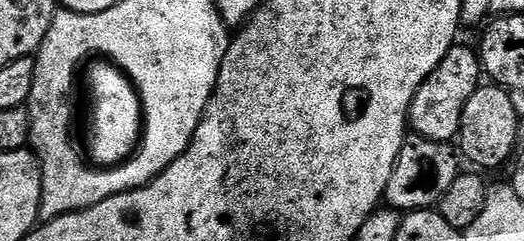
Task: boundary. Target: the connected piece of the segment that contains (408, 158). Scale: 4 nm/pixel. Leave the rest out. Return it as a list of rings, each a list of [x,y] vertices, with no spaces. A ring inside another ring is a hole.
[[[415,134],[409,135],[398,154],[394,174],[390,174],[390,182],[384,191],[383,203],[401,214],[435,209],[440,203],[442,194],[450,190],[454,178],[459,176],[461,171],[461,157],[451,143],[431,140]]]

